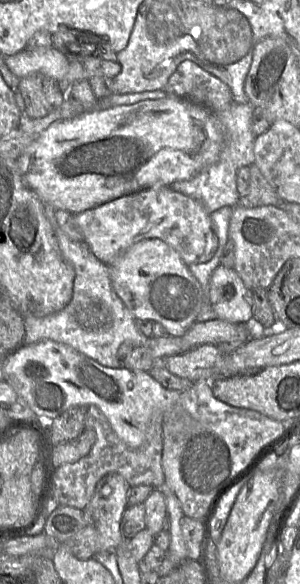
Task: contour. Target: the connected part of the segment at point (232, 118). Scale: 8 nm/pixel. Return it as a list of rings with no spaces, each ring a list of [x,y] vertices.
[[[235,100],[228,109],[220,112],[218,118],[222,127],[224,143],[219,159],[205,168],[189,180],[175,181],[170,188],[182,193],[203,204],[211,214],[216,210],[239,204],[240,194],[237,190],[237,172],[242,167],[249,167],[254,164],[254,140],[256,136],[252,132],[254,107],[249,103],[238,103]]]

